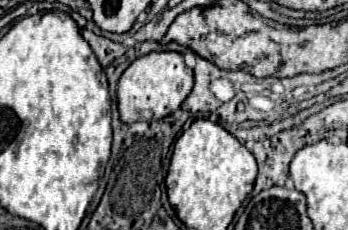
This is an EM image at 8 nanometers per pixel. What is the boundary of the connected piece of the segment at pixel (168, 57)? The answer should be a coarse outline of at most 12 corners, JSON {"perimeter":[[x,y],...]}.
{"perimeter":[[150,52],[120,76],[126,124],[178,110],[194,84],[180,52]]}

